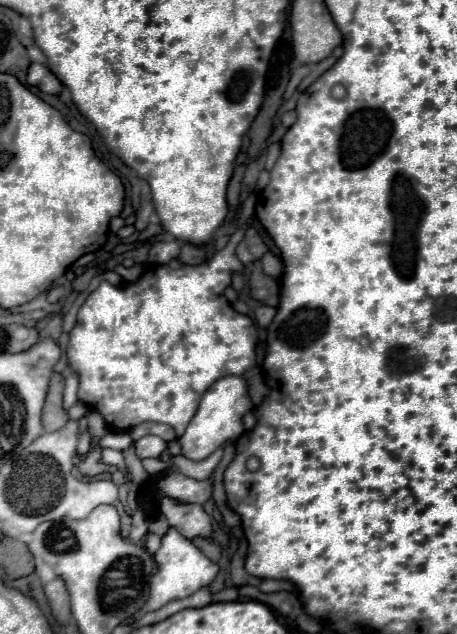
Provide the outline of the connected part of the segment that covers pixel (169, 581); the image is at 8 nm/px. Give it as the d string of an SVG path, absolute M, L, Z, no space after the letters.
M170 528L170 532L162 538L162 548L156 554L158 554L156 562L160 568L152 576L152 596L150 596L148 604L144 604L144 612L158 610L172 600L186 598L186 596L194 594L198 588L208 586L218 574L218 564L208 560L190 540L180 536L174 528Z

